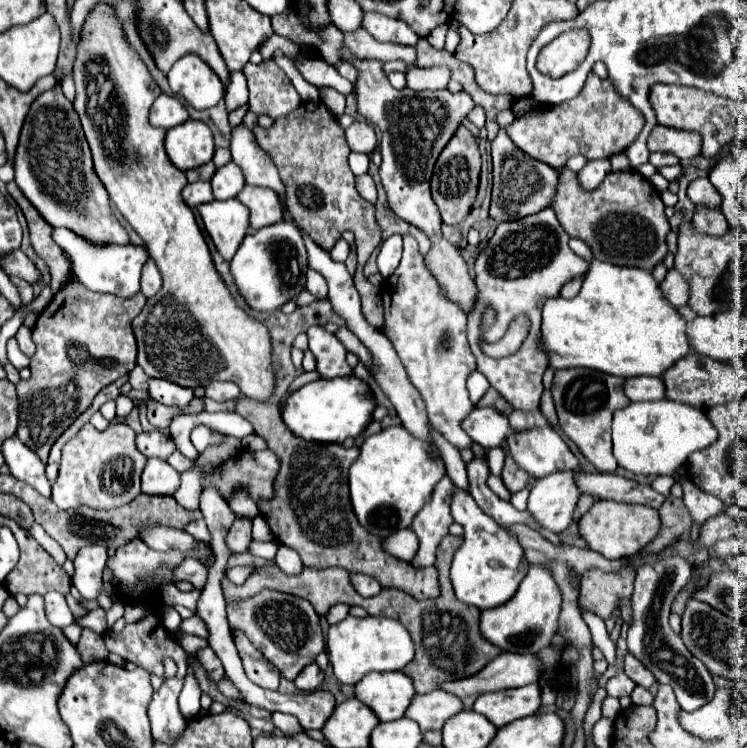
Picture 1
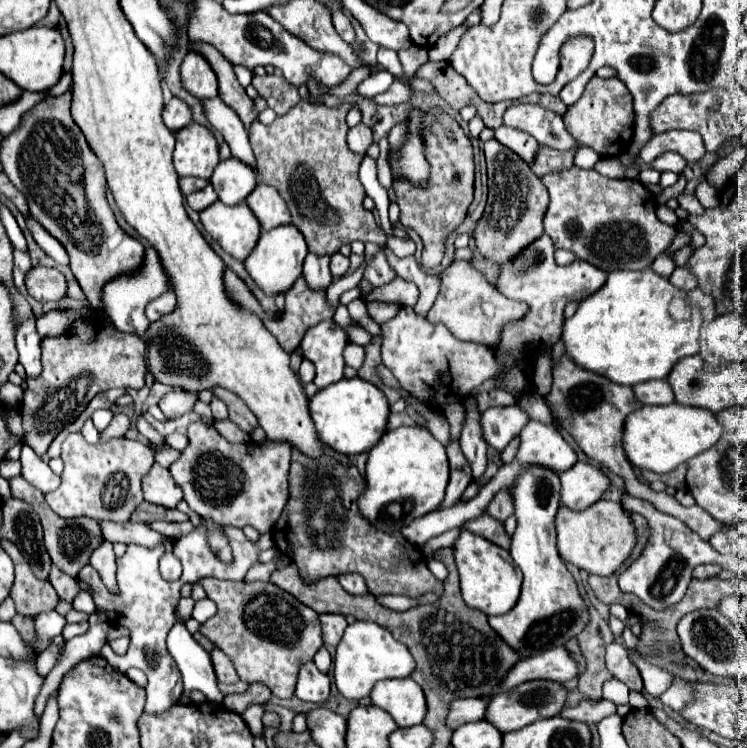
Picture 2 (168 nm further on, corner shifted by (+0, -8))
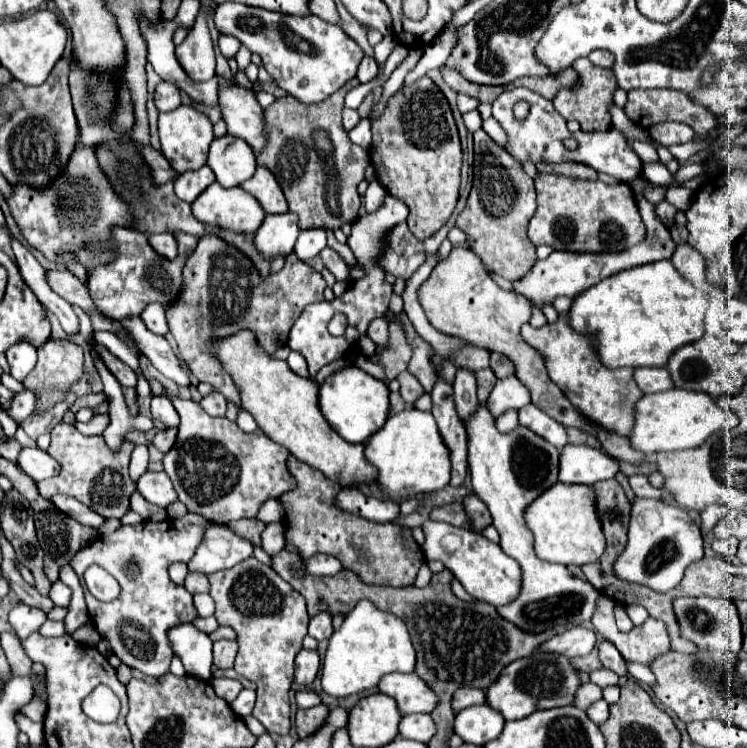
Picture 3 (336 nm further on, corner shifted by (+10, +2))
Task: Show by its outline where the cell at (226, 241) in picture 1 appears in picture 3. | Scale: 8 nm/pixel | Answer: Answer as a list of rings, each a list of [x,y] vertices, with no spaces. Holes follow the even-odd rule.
[[[218,182],[210,184],[194,202],[192,214],[198,222],[218,226],[236,234],[252,234],[262,224],[266,212],[258,202],[238,188],[222,188]]]

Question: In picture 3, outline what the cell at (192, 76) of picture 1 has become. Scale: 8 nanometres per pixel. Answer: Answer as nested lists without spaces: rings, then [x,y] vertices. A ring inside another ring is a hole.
[[[202,6],[186,40],[180,46],[176,46],[176,58],[180,66],[194,82],[206,82],[216,74],[214,44],[208,30],[208,16],[210,16],[210,8]]]

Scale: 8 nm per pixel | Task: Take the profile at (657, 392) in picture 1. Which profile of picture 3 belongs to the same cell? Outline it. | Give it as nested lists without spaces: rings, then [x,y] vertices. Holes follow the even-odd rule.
[[[636,368],[634,370],[634,380],[644,394],[670,390],[674,386],[666,368]]]

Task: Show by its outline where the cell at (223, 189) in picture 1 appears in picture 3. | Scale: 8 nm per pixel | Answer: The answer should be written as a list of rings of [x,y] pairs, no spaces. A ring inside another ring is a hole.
[[[226,134],[212,142],[208,166],[214,170],[220,186],[234,188],[254,174],[256,156],[254,150],[242,138]]]

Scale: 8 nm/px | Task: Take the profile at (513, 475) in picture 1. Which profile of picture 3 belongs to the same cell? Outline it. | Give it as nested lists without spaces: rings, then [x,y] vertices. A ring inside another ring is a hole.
[[[468,494],[462,504],[464,504],[464,508],[466,508],[466,514],[468,514],[470,520],[472,520],[472,530],[474,530],[474,532],[482,532],[482,530],[492,522],[490,512],[486,510],[486,504],[484,504],[476,494]]]

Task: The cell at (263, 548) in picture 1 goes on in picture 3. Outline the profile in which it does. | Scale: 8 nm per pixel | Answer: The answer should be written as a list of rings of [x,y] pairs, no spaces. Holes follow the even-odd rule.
[[[186,514],[180,520],[162,520],[162,522],[140,522],[134,526],[120,526],[110,536],[100,536],[94,542],[82,546],[70,560],[72,570],[78,574],[84,596],[88,604],[90,618],[94,626],[106,636],[112,644],[112,652],[128,666],[138,668],[144,674],[154,678],[164,676],[170,672],[172,662],[172,648],[166,638],[166,632],[180,624],[192,622],[196,618],[193,596],[184,587],[176,586],[168,576],[168,566],[172,562],[190,562],[198,542],[202,542],[202,530],[212,526],[212,520],[202,518],[200,514]],[[131,562],[138,566],[138,576],[127,576],[127,568]],[[90,564],[100,564],[106,568],[118,582],[120,582],[120,596],[112,602],[96,600],[82,580],[82,570]]]

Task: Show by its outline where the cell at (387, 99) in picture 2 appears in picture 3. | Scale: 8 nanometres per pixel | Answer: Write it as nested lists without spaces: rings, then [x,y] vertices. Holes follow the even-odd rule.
[[[352,78],[330,98],[318,104],[302,104],[294,96],[282,96],[264,110],[266,146],[256,156],[260,166],[266,166],[278,180],[290,212],[298,216],[300,230],[330,228],[338,230],[358,218],[360,196],[356,186],[364,180],[368,152],[354,142],[340,124],[344,96],[360,82]]]

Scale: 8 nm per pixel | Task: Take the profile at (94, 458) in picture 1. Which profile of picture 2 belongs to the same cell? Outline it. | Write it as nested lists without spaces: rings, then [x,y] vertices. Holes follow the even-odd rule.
[[[78,432],[64,440],[62,460],[62,484],[58,490],[46,494],[46,502],[58,516],[128,522],[134,508],[144,500],[140,484],[154,464],[154,450],[148,444],[128,438],[116,438],[106,444],[88,444]]]

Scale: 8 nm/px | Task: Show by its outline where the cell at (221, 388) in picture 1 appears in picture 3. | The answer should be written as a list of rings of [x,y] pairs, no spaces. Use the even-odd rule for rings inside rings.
[[[210,392],[200,400],[200,406],[210,414],[210,416],[224,416],[226,412],[226,400],[220,392]]]

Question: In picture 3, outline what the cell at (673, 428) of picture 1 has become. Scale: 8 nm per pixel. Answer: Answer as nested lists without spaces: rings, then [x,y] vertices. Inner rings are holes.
[[[672,388],[656,394],[646,394],[636,402],[636,422],[628,438],[634,450],[640,450],[646,456],[650,456],[656,452],[702,446],[712,432],[724,426],[726,426],[726,412],[716,404],[712,396],[702,392]]]

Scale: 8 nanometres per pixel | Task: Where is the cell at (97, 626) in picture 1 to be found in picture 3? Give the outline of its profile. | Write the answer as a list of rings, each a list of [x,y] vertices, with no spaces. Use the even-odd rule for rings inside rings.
[[[48,620],[42,624],[42,628],[38,630],[42,636],[64,636],[66,634],[66,624],[64,622],[54,622]]]

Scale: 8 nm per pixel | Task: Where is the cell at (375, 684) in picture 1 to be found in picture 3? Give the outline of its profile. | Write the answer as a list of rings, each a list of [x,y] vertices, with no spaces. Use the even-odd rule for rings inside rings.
[[[386,674],[382,682],[378,682],[378,690],[396,700],[400,714],[416,714],[416,712],[432,712],[438,704],[436,694],[426,686],[418,674]]]

